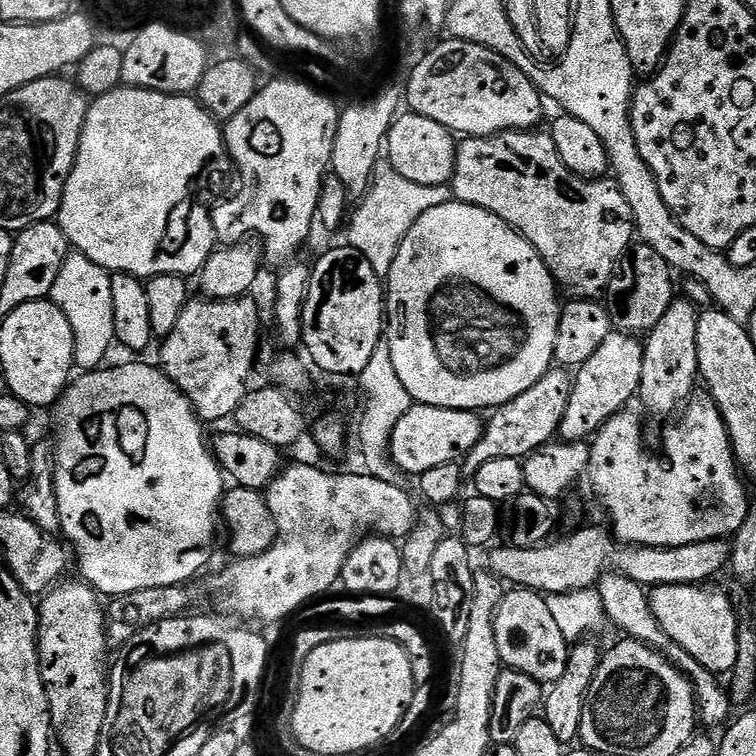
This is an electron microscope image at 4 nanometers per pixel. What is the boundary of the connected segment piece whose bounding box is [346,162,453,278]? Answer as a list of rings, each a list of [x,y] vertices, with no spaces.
[[[381,162],[377,164],[376,171],[372,174],[368,191],[357,203],[361,204],[357,208],[355,205],[347,221],[347,247],[358,250],[358,254],[362,254],[362,258],[366,258],[370,266],[374,266],[374,274],[386,278],[390,274],[390,266],[394,266],[394,258],[398,254],[398,246],[402,238],[410,234],[410,226],[414,226],[414,222],[418,222],[418,218],[422,218],[426,210],[434,210],[434,206],[442,206],[452,199],[452,190],[448,184],[418,186],[418,182],[410,182],[410,178],[402,178],[402,174],[398,174],[398,170],[394,170],[391,164]]]

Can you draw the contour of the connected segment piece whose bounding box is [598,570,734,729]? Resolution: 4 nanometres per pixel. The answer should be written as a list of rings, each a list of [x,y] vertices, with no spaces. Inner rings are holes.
[[[608,570],[600,577],[598,591],[602,606],[605,608],[607,623],[611,627],[616,627],[620,634],[627,639],[637,640],[648,648],[655,648],[657,652],[664,653],[669,662],[691,680],[692,689],[696,695],[699,719],[703,723],[705,720],[712,728],[718,727],[717,729],[719,729],[721,726],[727,725],[734,712],[734,705],[729,700],[729,689],[723,683],[720,685],[716,681],[719,680],[717,673],[706,670],[706,666],[702,666],[697,660],[690,658],[690,654],[686,654],[686,650],[682,650],[682,646],[678,646],[678,642],[671,640],[666,634],[666,630],[662,630],[662,626],[658,626],[658,620],[654,618],[652,601],[645,585],[626,578],[621,572]]]

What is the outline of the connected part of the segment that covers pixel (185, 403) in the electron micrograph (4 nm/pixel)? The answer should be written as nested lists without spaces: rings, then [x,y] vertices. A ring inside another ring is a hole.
[[[120,364],[117,368],[108,368],[109,366],[101,366],[95,370],[85,371],[83,374],[77,375],[75,379],[69,383],[68,387],[60,394],[58,403],[55,405],[54,413],[56,412],[56,438],[54,437],[55,447],[55,467],[56,467],[56,494],[58,502],[58,514],[60,515],[59,531],[64,532],[63,539],[70,545],[72,543],[71,551],[74,553],[74,564],[80,567],[83,583],[96,589],[97,593],[104,598],[115,598],[117,596],[125,596],[131,592],[138,590],[150,590],[151,588],[175,588],[177,586],[187,585],[187,580],[192,580],[204,567],[208,564],[208,559],[212,556],[212,543],[216,540],[216,520],[218,524],[218,517],[222,512],[222,501],[226,491],[226,477],[224,469],[215,458],[213,449],[204,441],[205,425],[202,423],[196,411],[192,409],[192,403],[182,394],[182,390],[178,390],[178,386],[174,386],[174,382],[170,382],[167,374],[160,371],[159,367],[148,364]]]

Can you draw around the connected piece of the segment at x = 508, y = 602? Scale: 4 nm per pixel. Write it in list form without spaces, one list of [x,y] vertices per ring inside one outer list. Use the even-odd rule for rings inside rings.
[[[512,590],[505,595],[496,611],[494,634],[498,638],[498,654],[505,669],[521,672],[542,686],[551,686],[566,674],[570,644],[558,630],[547,599],[539,592]]]

